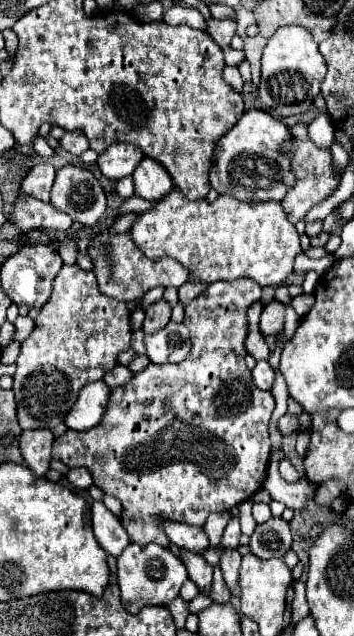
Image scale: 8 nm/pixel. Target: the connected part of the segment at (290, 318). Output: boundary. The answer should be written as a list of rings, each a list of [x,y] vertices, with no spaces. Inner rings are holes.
[[[287,303],[285,305],[285,341],[289,341],[291,337],[293,337],[293,333],[295,333],[295,329],[297,329],[297,323],[301,321],[301,317],[293,311],[293,307]]]

